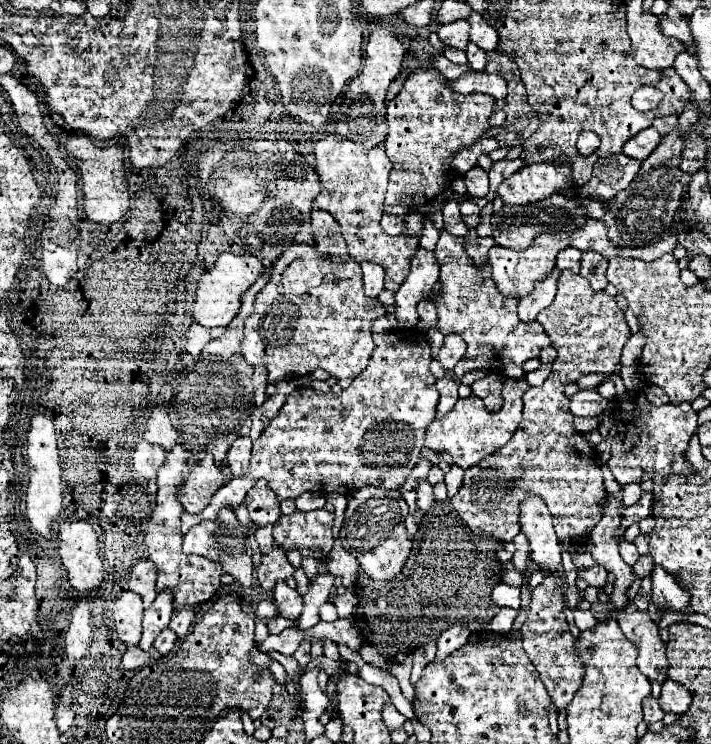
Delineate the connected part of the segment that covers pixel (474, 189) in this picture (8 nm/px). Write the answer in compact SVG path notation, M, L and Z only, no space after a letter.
M472 167L466 175L464 181L468 185L468 193L474 197L486 197L488 195L488 173L482 171L480 167Z

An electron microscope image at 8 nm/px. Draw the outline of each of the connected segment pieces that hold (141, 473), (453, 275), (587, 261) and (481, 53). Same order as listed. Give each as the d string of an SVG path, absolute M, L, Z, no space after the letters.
M140 439L140 443L136 445L136 455L134 455L136 477L142 477L144 481L154 481L164 459L166 459L166 451L162 447L154 447L146 443L144 439Z
M442 231L440 239L434 247L434 255L440 263L438 281L442 285L442 289L436 293L436 299L434 299L436 309L438 309L436 327L444 337L450 333L460 335L468 345L464 359L460 359L460 363L456 363L452 373L446 373L436 383L436 387L440 391L436 419L442 419L458 401L458 385L466 371L482 369L482 367L500 371L508 363L522 365L524 361L538 357L540 351L550 345L550 339L538 321L534 321L530 325L530 323L524 323L518 319L518 315L516 315L518 299L504 297L496 289L488 265L484 265L482 269L472 265L470 257L464 251L464 237L456 237L448 231Z
M584 253L582 255L580 275L590 281L592 289L596 289L596 291L606 289L606 285L608 285L606 269L608 269L608 261L600 253Z
M468 43L466 47L466 53L468 53L468 63L472 65L474 71L484 71L484 65L486 65L486 51L476 47L474 43Z

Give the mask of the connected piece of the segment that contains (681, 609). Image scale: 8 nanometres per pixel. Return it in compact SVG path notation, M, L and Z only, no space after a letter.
M654 567L652 571L652 603L660 611L672 613L688 613L688 593L668 575L662 567Z

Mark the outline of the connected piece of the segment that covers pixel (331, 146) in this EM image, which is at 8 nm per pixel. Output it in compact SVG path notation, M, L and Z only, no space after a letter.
M324 133L322 139L314 145L314 157L316 157L314 169L322 185L322 191L316 197L314 205L334 215L334 219L342 227L346 249L358 263L370 261L384 267L386 271L384 287L396 293L410 271L410 257L418 247L418 237L410 237L404 233L390 237L380 227L388 173L392 169L392 161L386 157L384 147L380 145L374 149L366 149L360 147L360 143L354 143L336 133Z

